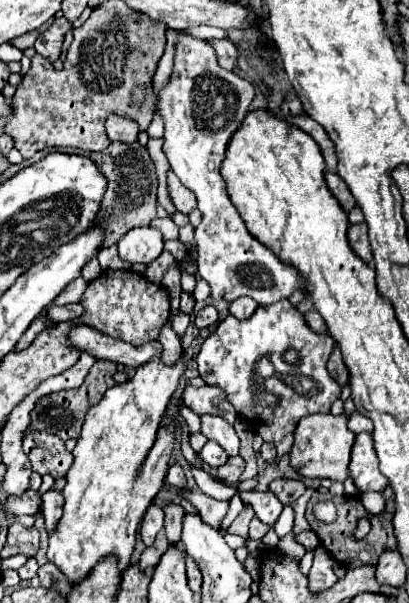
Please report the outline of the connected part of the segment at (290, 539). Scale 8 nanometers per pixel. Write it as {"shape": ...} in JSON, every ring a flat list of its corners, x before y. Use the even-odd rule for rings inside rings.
{"shape":[[288,533,288,535,280,537,276,549,278,549,280,553,286,553,286,557,294,557,296,561,300,561,300,559,304,557,304,553,306,553,306,549,304,549,300,543,294,541,294,533]]}

